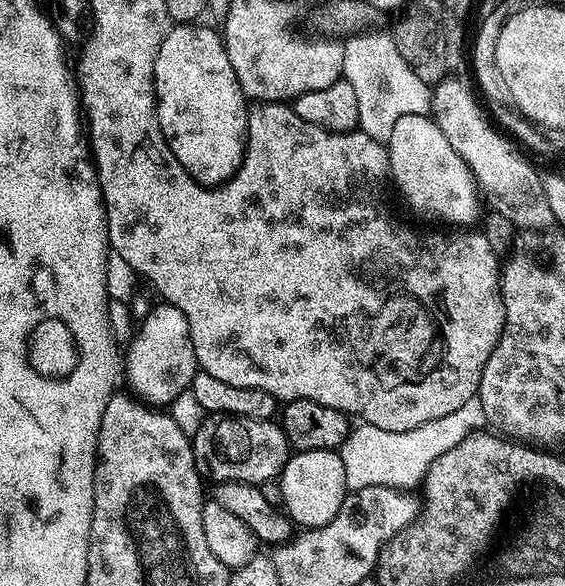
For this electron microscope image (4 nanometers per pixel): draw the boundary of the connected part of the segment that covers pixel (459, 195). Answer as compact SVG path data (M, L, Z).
M428 114L402 116L394 124L388 141L388 168L391 181L400 194L420 214L429 214L440 222L449 222L452 228L468 228L481 217L482 198L468 165L450 148L442 128Z

